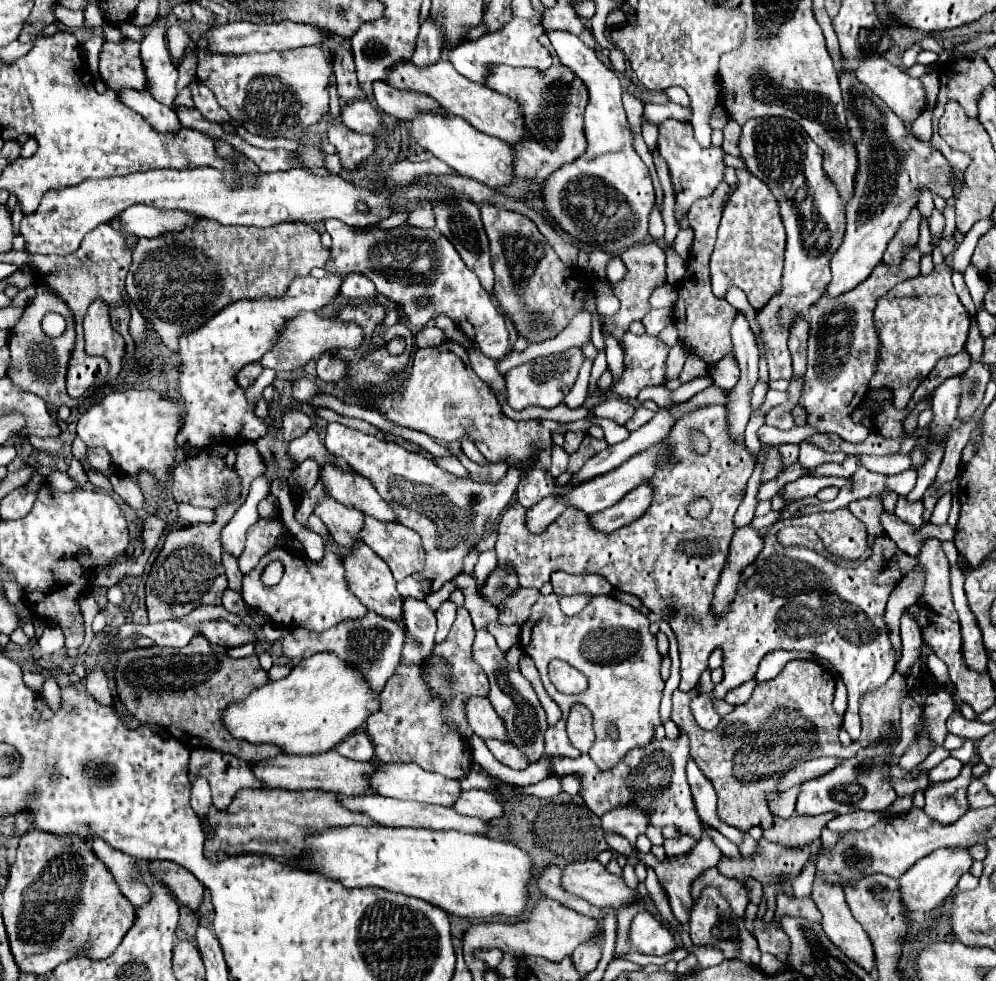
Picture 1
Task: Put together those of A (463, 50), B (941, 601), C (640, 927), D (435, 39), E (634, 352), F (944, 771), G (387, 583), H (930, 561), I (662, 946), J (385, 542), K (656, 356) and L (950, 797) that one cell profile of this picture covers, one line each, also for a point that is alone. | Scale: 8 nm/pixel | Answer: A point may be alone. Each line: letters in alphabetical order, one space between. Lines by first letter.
A
B H
C I
D
E K
F
G
J
L

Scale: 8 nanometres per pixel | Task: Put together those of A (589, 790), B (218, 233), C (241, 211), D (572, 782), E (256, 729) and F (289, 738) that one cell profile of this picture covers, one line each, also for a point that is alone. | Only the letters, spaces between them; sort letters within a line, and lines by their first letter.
A
B
C
D
E F

